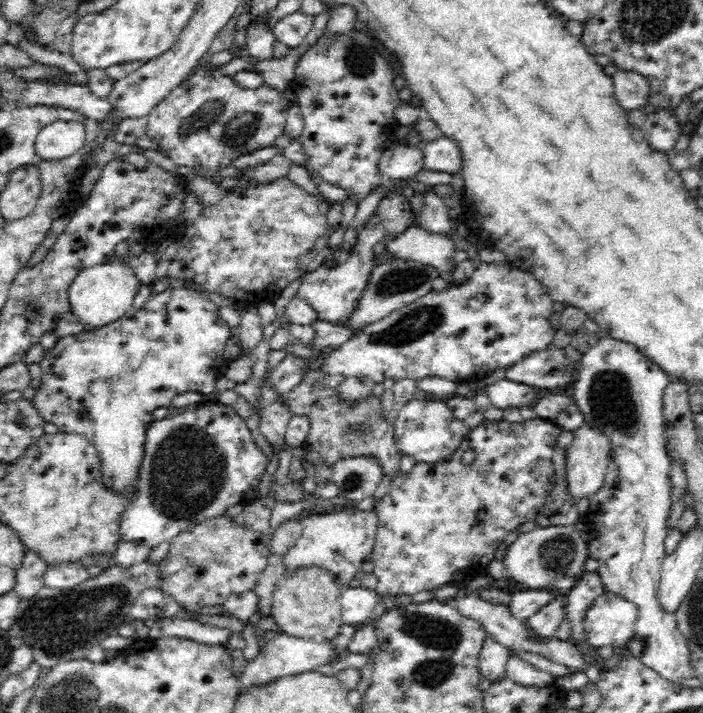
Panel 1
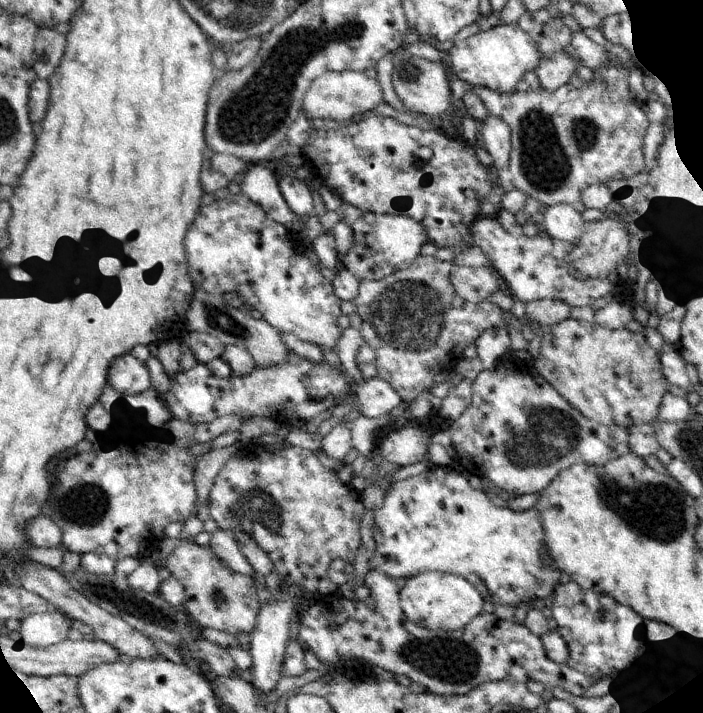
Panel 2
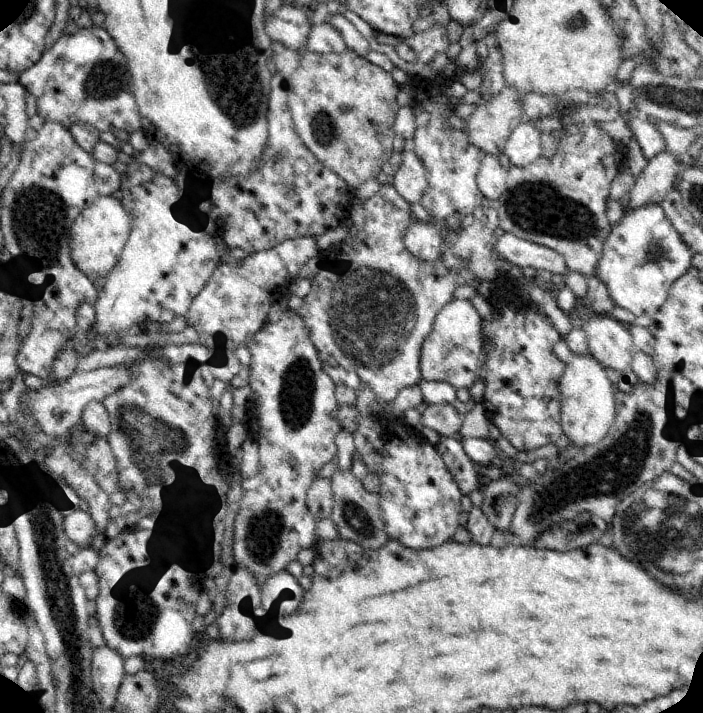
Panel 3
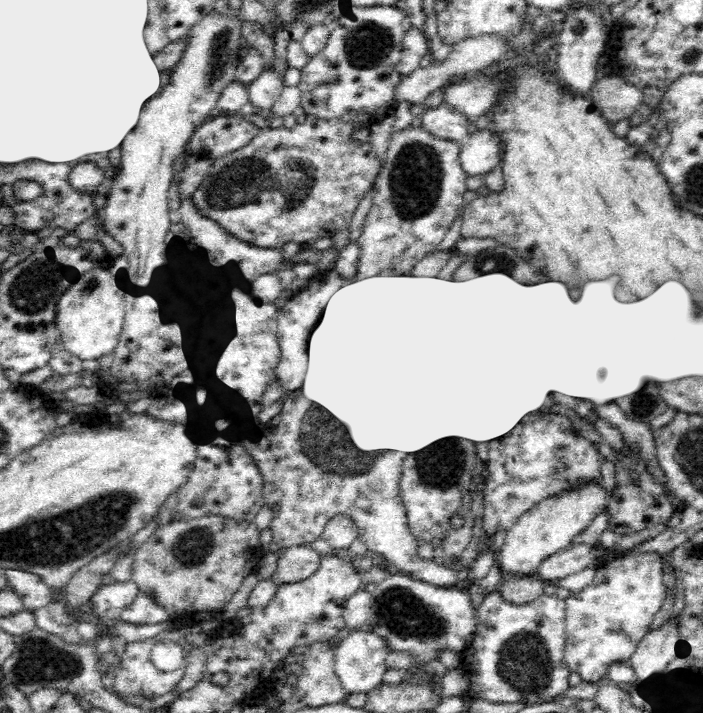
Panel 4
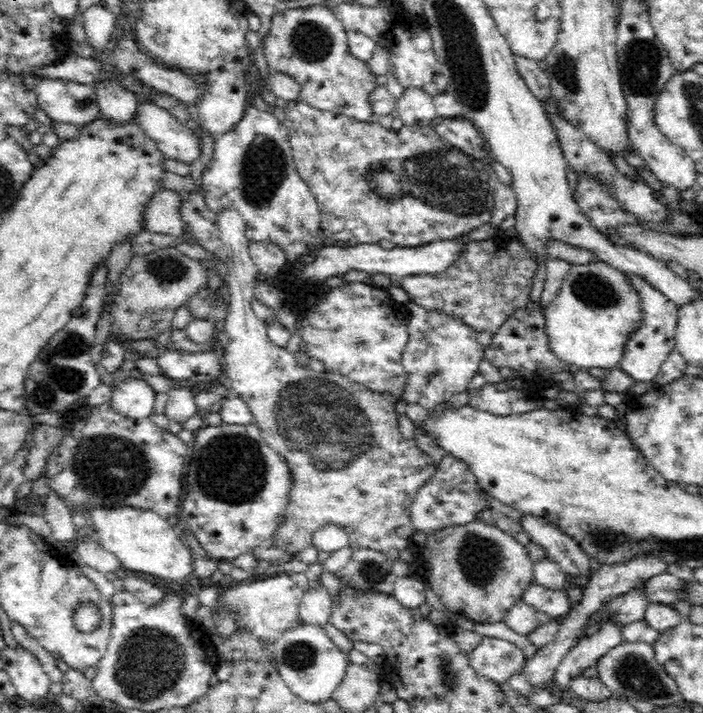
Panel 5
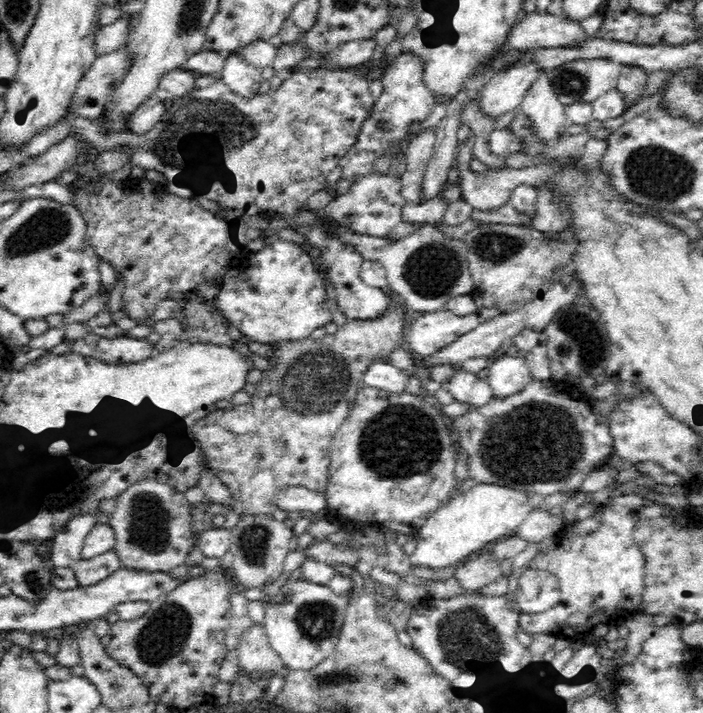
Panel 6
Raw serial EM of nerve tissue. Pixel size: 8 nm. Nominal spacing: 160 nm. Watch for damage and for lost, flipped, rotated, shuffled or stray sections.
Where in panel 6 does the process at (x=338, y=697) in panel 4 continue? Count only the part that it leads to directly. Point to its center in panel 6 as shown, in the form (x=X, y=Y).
(x=255, y=659)

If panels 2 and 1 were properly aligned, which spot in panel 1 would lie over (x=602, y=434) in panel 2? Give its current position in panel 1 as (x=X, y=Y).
(x=154, y=532)

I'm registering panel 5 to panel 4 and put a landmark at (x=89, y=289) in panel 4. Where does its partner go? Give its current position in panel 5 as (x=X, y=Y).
(x=587, y=292)

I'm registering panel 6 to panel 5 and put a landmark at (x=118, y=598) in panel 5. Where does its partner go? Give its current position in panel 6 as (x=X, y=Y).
(x=506, y=570)

